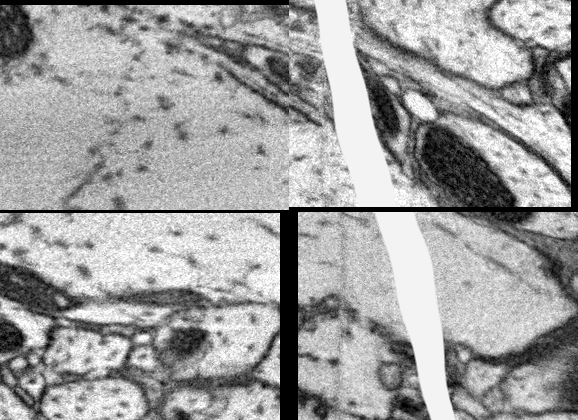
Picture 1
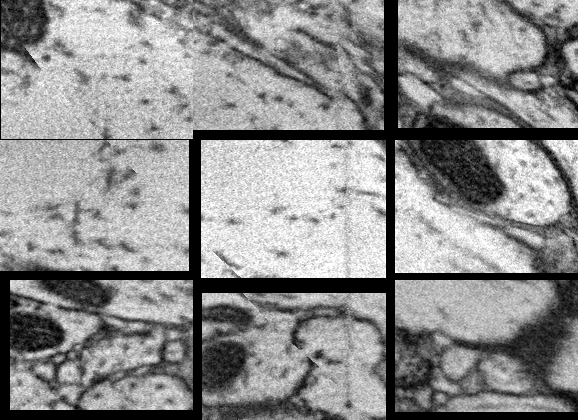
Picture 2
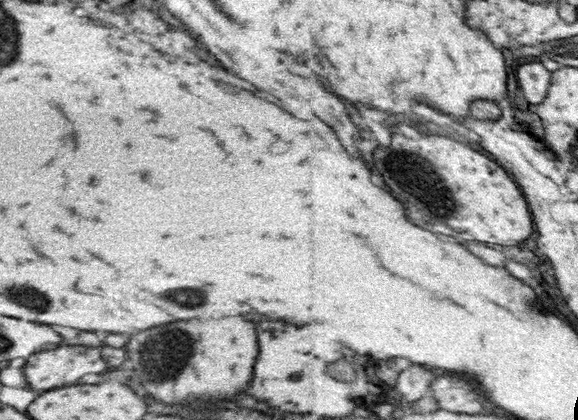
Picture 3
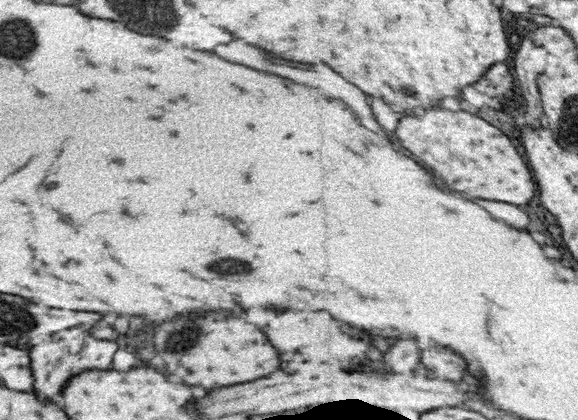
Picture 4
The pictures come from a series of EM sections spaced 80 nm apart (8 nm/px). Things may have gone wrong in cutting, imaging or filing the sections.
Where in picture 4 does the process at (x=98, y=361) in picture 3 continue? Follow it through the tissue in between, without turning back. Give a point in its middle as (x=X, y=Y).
(x=53, y=362)

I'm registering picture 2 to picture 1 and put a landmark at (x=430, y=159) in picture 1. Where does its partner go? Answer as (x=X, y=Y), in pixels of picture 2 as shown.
(x=425, y=149)

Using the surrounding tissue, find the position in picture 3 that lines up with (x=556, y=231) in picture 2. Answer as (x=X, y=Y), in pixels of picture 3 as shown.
(x=519, y=249)

